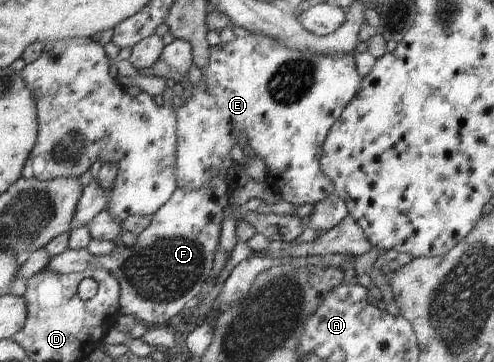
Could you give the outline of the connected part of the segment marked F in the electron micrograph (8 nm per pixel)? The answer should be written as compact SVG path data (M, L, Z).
M215 177L209 185L201 189L177 188L173 195L154 214L151 225L142 231L131 247L117 244L117 249L111 255L96 256L87 249L75 251L66 249L63 253L49 259L45 271L68 274L87 271L92 268L103 268L111 272L120 285L119 313L120 315L133 315L135 319L149 327L163 327L175 322L183 314L183 310L204 289L211 279L213 258L219 248L221 221L224 209L228 204L231 189L229 183Z

